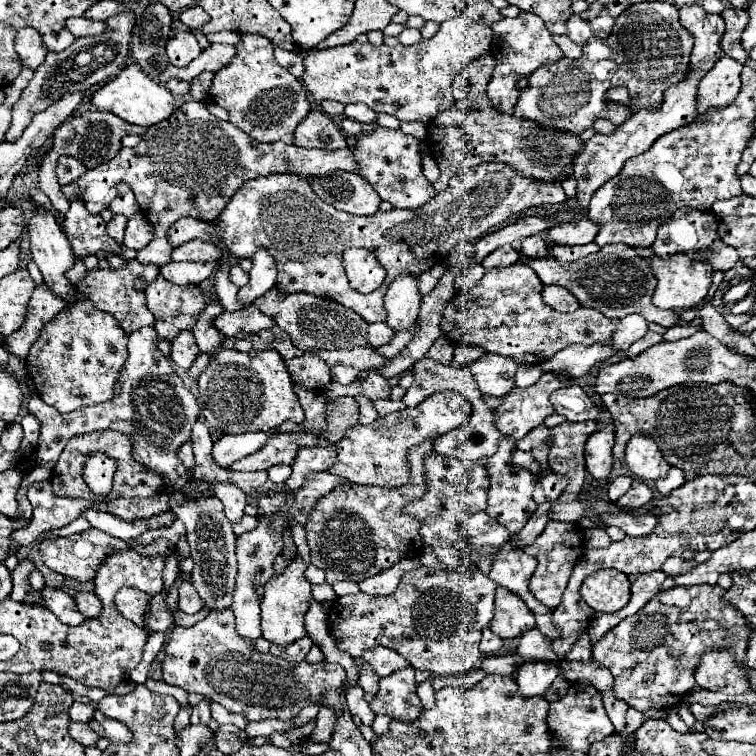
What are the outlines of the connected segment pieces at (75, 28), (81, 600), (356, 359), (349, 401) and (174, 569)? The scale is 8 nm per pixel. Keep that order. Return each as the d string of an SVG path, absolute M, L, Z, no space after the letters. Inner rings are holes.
M73 17L73 19L67 21L67 29L75 37L89 37L89 35L101 35L109 27L107 27L105 21L91 21L91 19L85 19L85 17Z
M79 591L73 595L77 609L89 619L89 617L97 617L101 613L101 605L99 599L95 597L95 593L87 593L87 591Z
M359 347L359 349L349 349L349 351L315 351L319 359L323 359L329 367L333 365L351 365L357 371L369 369L369 367L379 367L383 365L385 357L377 355L371 347Z
M337 397L327 401L327 429L321 433L327 443L337 443L343 439L345 431L357 425L359 405L353 397Z
M171 555L171 557L165 561L165 569L163 569L163 591L165 591L165 593L167 593L167 589L171 589L171 585L175 583L175 579L177 579L179 573L181 573L181 569L179 569L179 559Z

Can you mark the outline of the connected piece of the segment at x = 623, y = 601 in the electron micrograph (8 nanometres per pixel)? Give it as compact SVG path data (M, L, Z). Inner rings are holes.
M603 569L589 575L581 585L581 597L593 611L613 613L627 605L631 583L627 575L617 569Z

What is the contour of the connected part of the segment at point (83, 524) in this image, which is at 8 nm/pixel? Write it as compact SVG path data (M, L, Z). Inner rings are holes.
M79 517L75 521L70 523L69 525L63 528L51 530L51 532L57 536L65 537L65 536L69 536L75 533L83 532L90 527L91 525L85 518Z

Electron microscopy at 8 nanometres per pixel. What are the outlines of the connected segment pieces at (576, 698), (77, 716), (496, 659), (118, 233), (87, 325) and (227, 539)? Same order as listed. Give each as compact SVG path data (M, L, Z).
M571 683L567 695L549 707L549 729L559 737L559 741L569 751L583 751L587 753L589 747L597 741L603 741L607 735L615 733L613 723L609 721L599 691L593 689L589 683Z
M75 701L69 709L69 715L71 715L71 721L81 721L81 723L87 723L89 717L95 713L93 705L89 703L81 703L81 701Z
M493 655L485 657L481 663L481 669L485 673L499 673L499 675L515 675L517 659L513 655Z
M115 215L109 223L107 223L107 233L115 239L115 241L123 241L123 231L125 231L125 225L127 225L127 217L123 215Z
M87 299L55 315L27 355L27 373L33 377L39 397L59 413L71 413L85 405L97 405L113 397L113 385L127 359L127 335L109 313L99 313Z
M212 495L209 499L199 501L199 505L179 505L175 515L187 527L187 541L191 547L191 557L195 559L193 567L193 587L207 603L209 609L221 611L229 609L233 603L235 593L235 579L237 579L237 557L235 557L235 535L229 525L229 519L223 513L223 503Z

